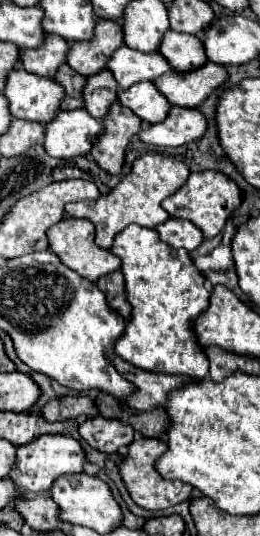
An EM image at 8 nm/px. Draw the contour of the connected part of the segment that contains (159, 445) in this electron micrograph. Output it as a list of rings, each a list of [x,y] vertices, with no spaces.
[[[138,437],[132,445],[128,455],[124,457],[122,465],[120,465],[120,473],[122,479],[134,499],[136,505],[144,507],[144,509],[152,509],[152,511],[162,511],[168,509],[170,505],[178,505],[182,501],[188,501],[192,495],[192,485],[182,483],[182,481],[166,481],[158,471],[156,471],[156,461],[160,459],[160,455],[164,455],[164,451],[168,451],[168,443],[162,439],[148,439],[148,437]]]

